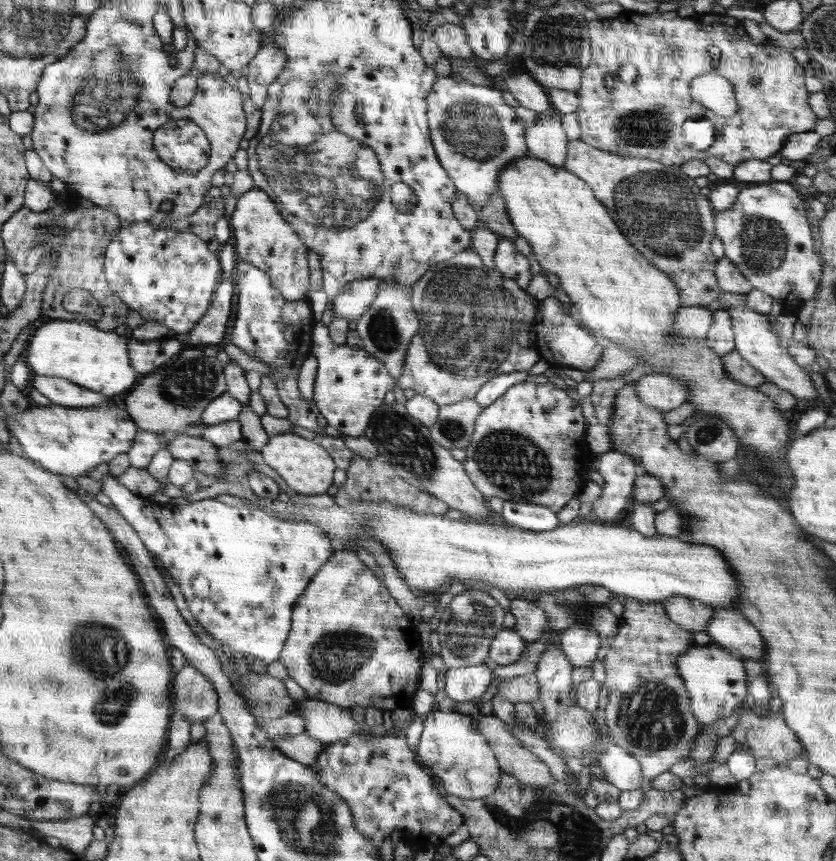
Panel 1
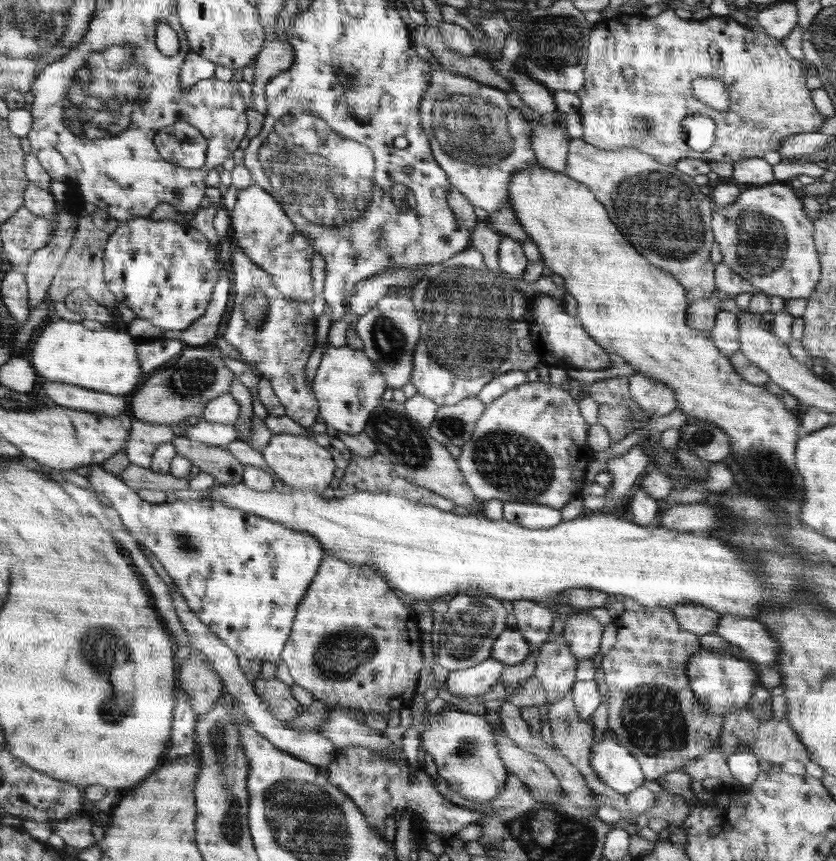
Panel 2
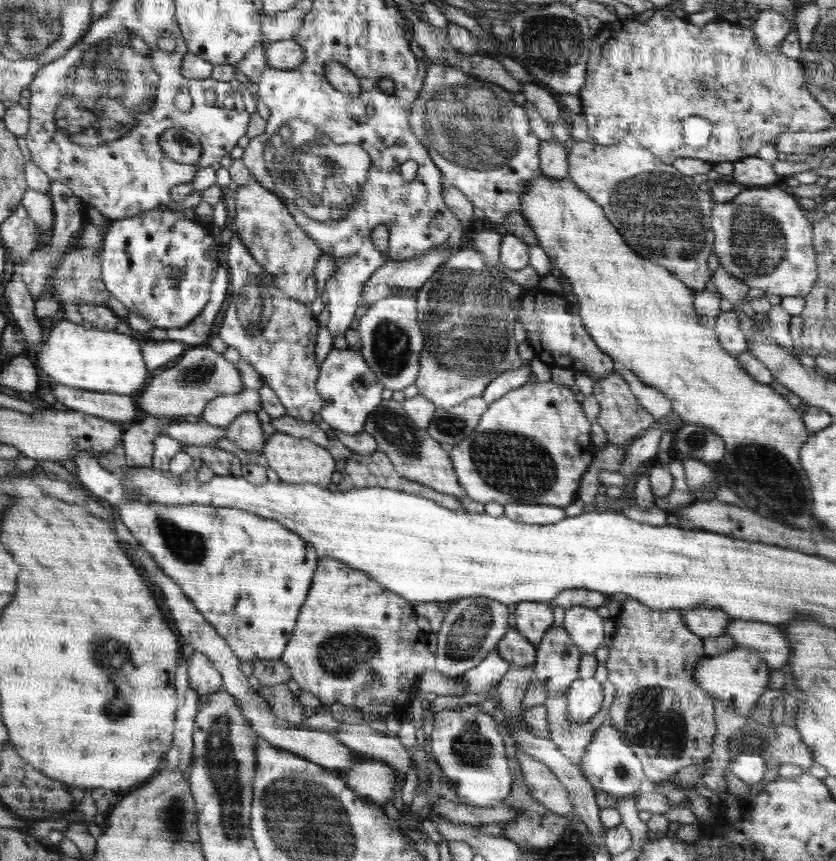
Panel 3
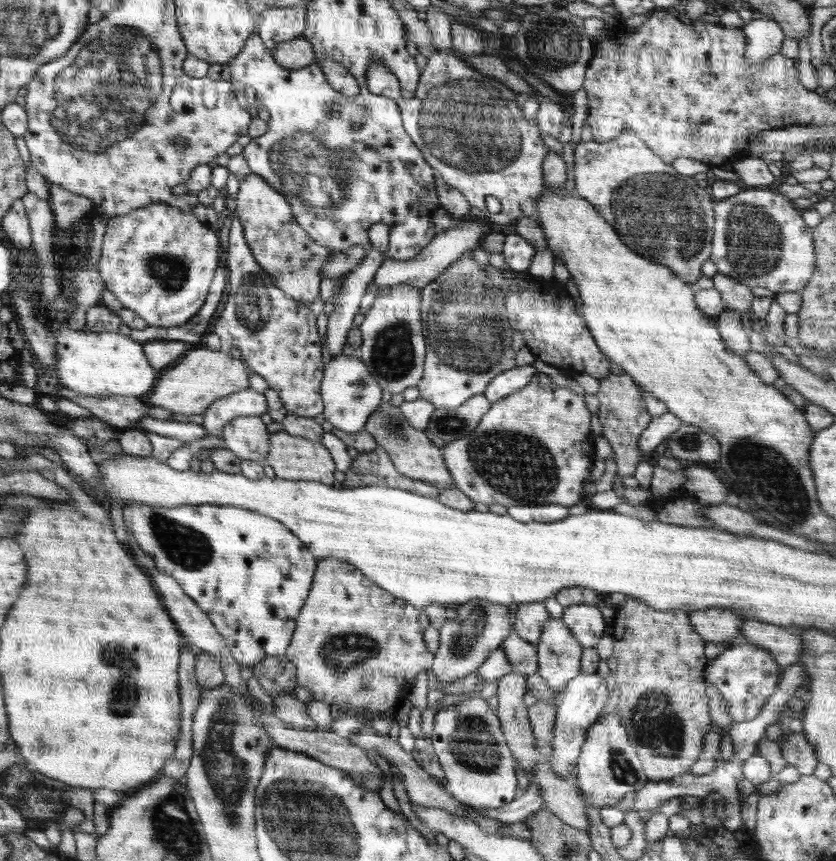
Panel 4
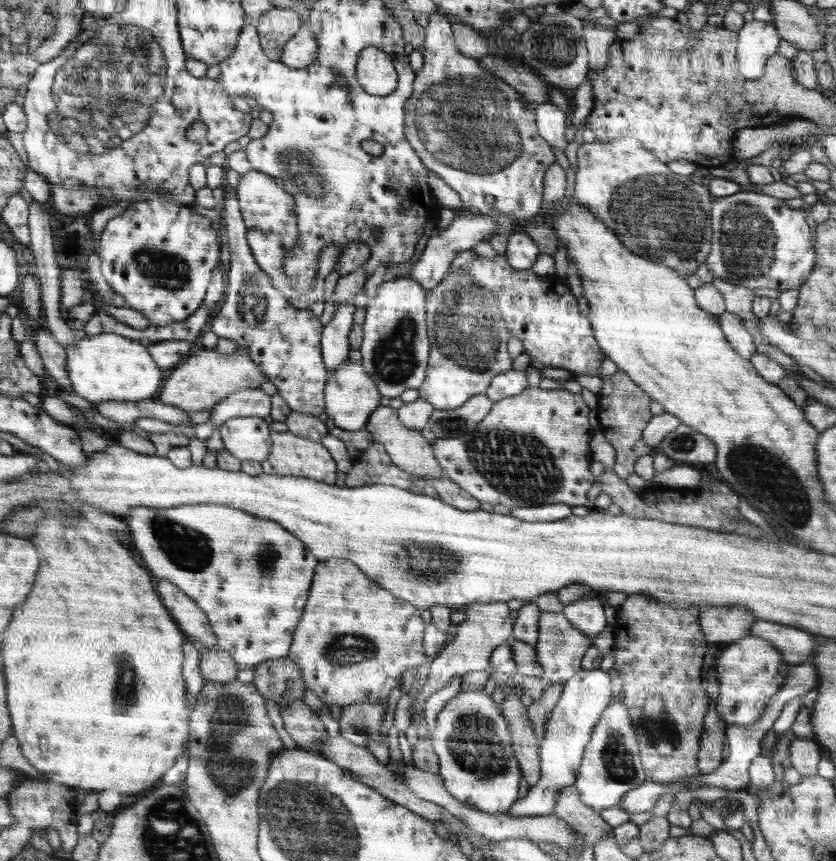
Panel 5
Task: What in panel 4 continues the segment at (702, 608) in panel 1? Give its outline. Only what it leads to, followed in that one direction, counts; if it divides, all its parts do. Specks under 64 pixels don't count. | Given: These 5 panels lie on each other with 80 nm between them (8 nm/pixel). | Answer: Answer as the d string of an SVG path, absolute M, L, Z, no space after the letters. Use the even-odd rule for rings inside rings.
M707 608L688 613L693 629L706 642L741 640L741 626L746 618L724 608Z

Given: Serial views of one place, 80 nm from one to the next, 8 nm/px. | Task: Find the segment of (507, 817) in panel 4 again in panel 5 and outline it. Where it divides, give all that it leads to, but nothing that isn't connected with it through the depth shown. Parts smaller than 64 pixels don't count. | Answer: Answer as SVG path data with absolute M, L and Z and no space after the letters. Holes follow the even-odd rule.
M602 667L590 670L581 668L563 687L562 696L556 707L552 708L552 715L546 723L546 735L540 740L541 779L506 812L510 816L548 815L554 812L560 792L576 780L594 726L612 700L610 675Z

